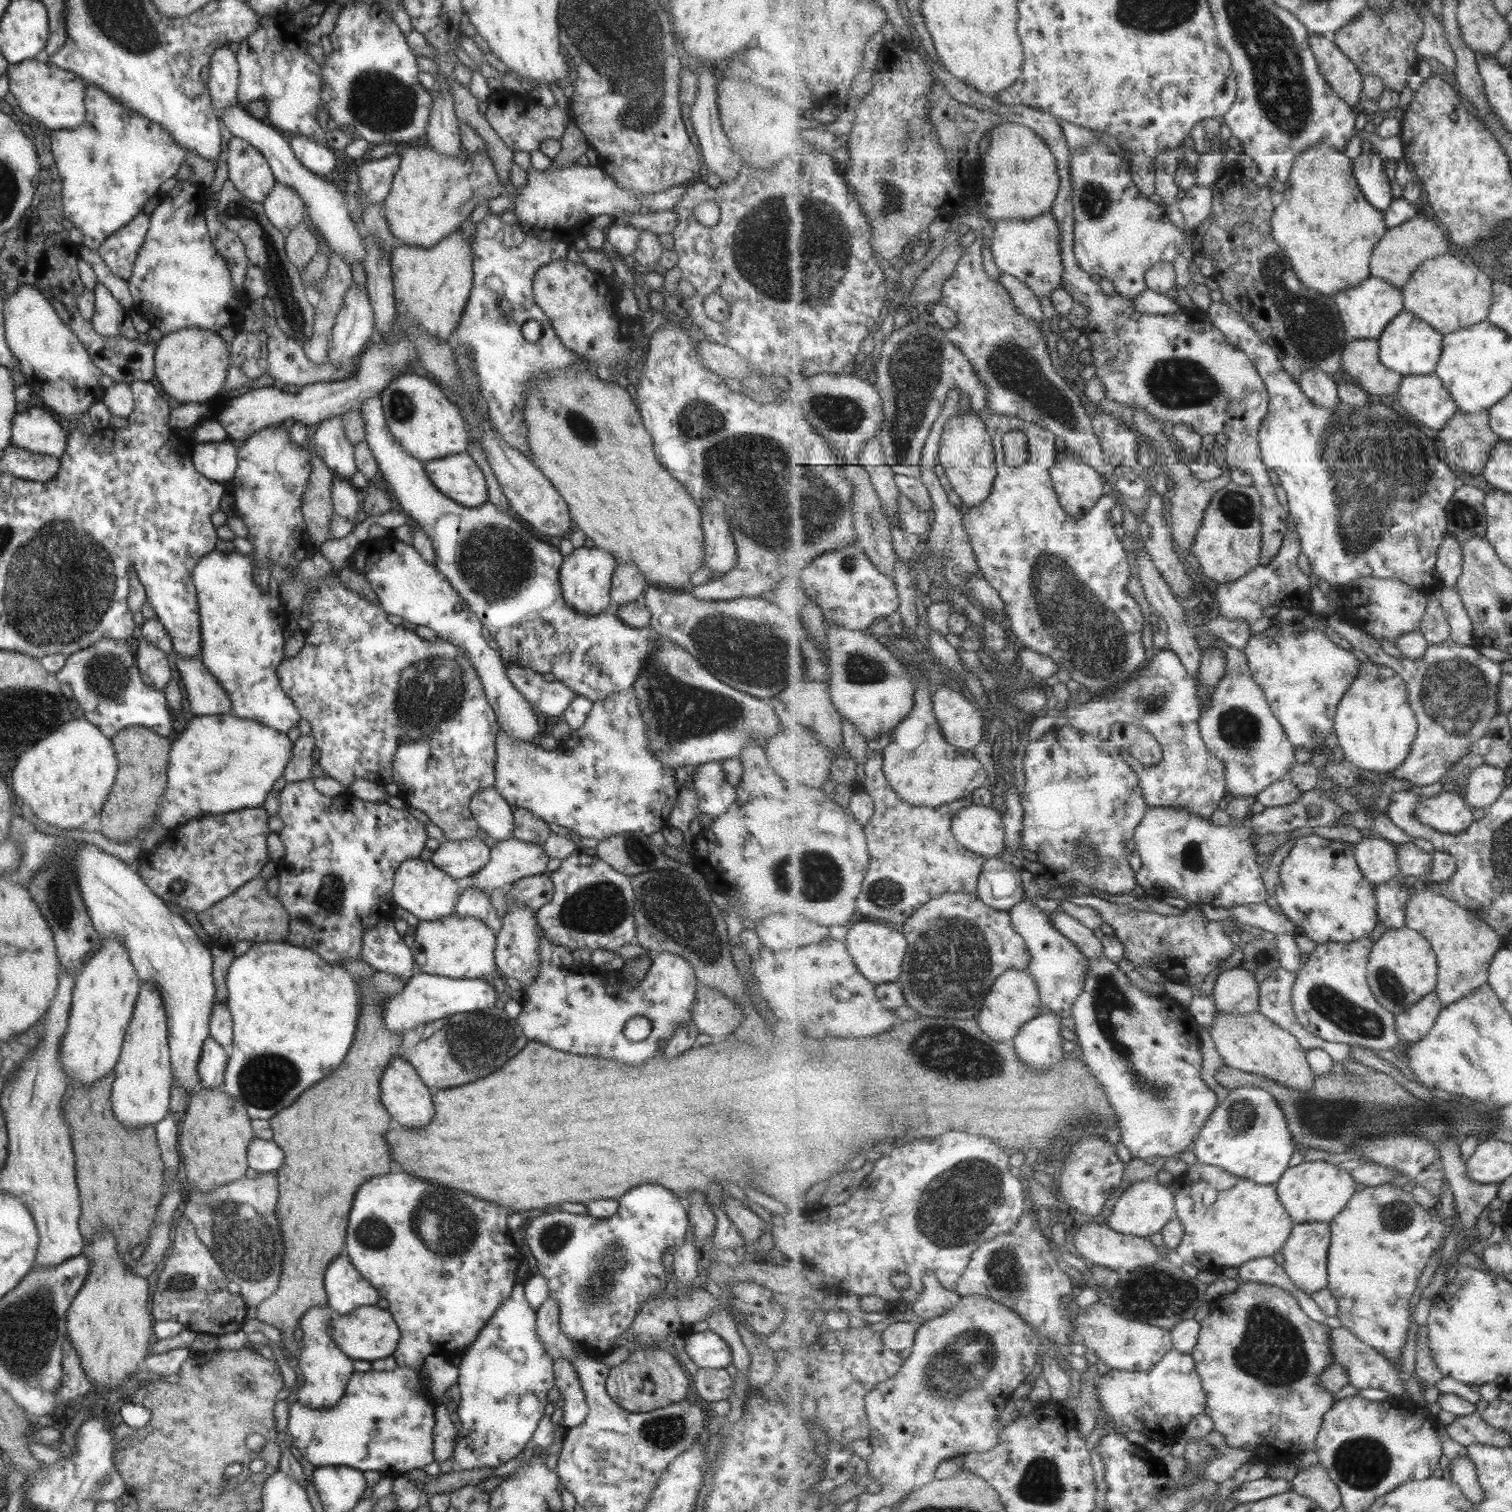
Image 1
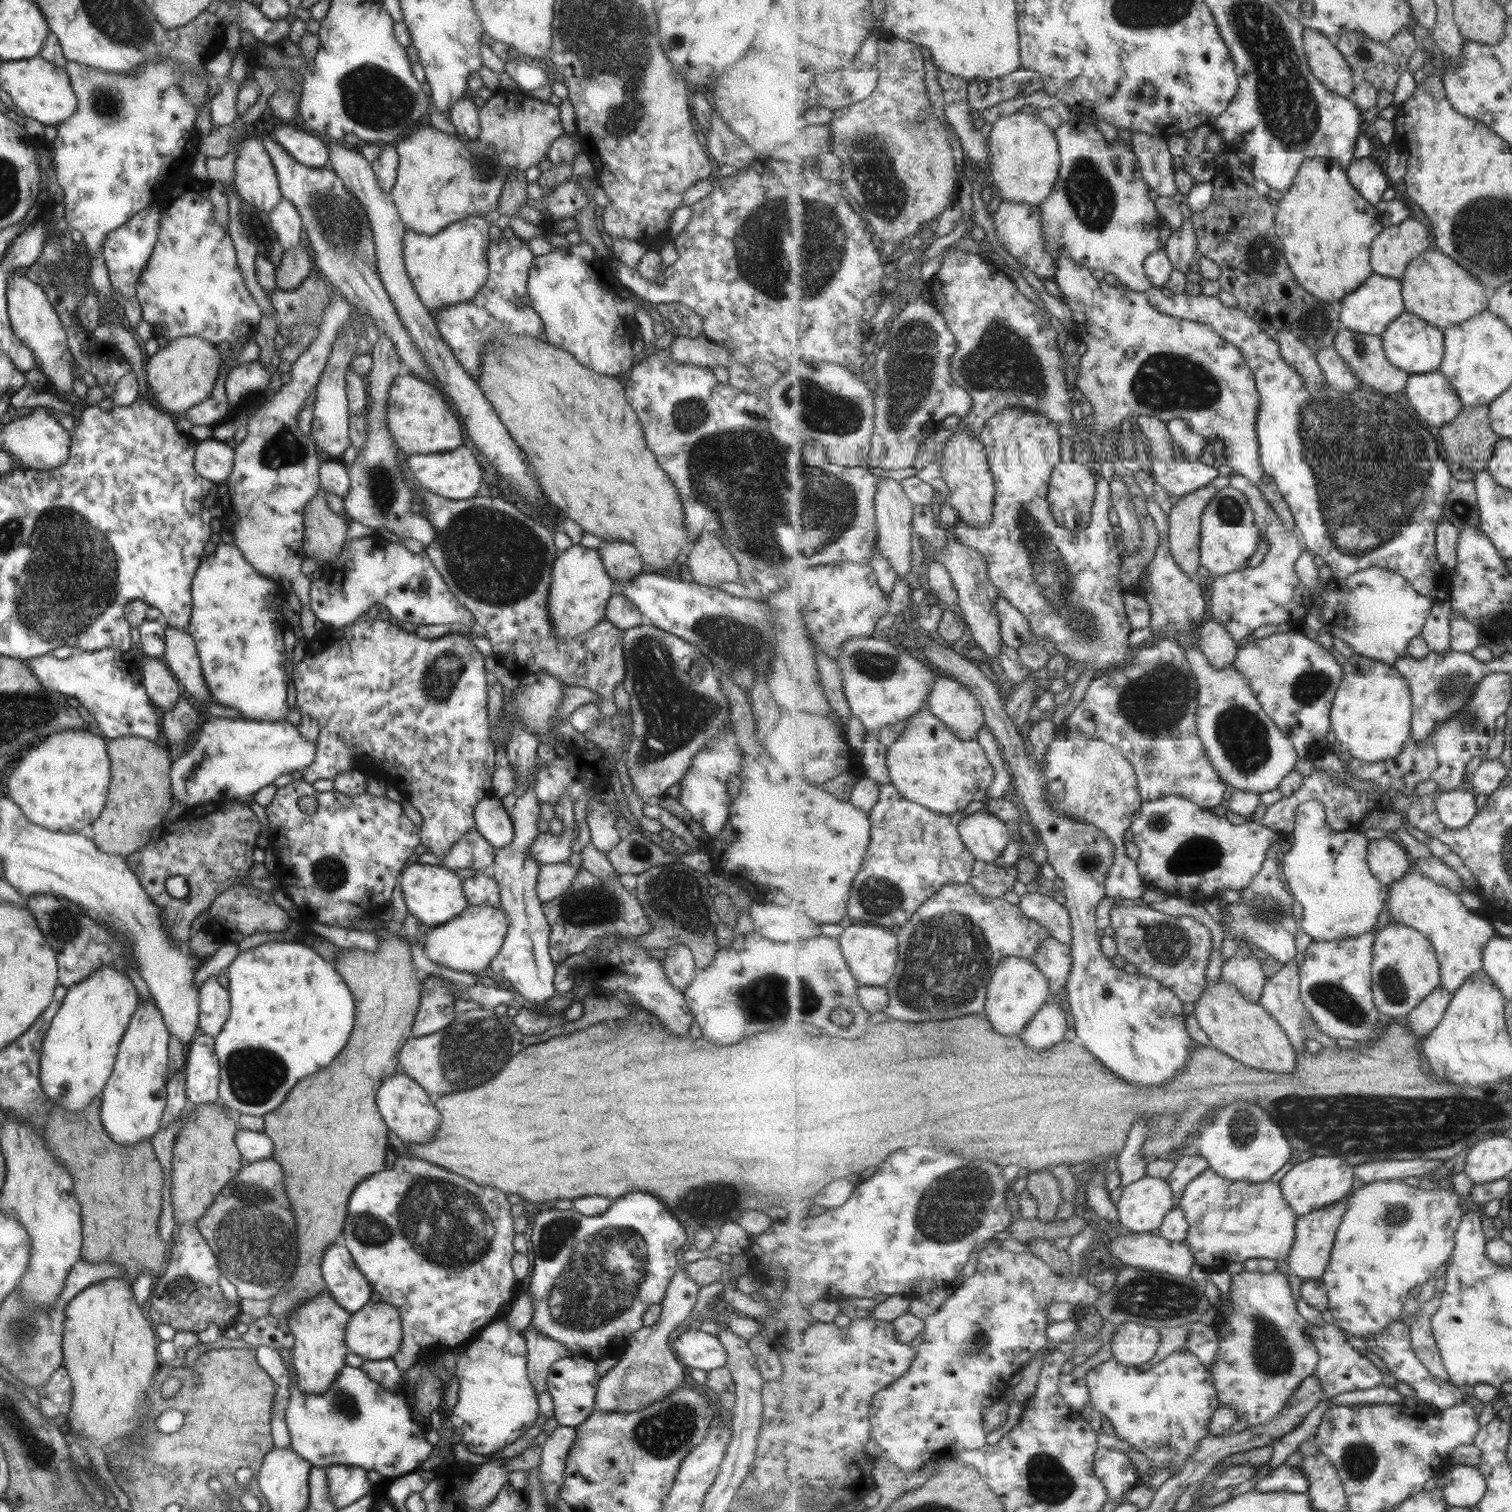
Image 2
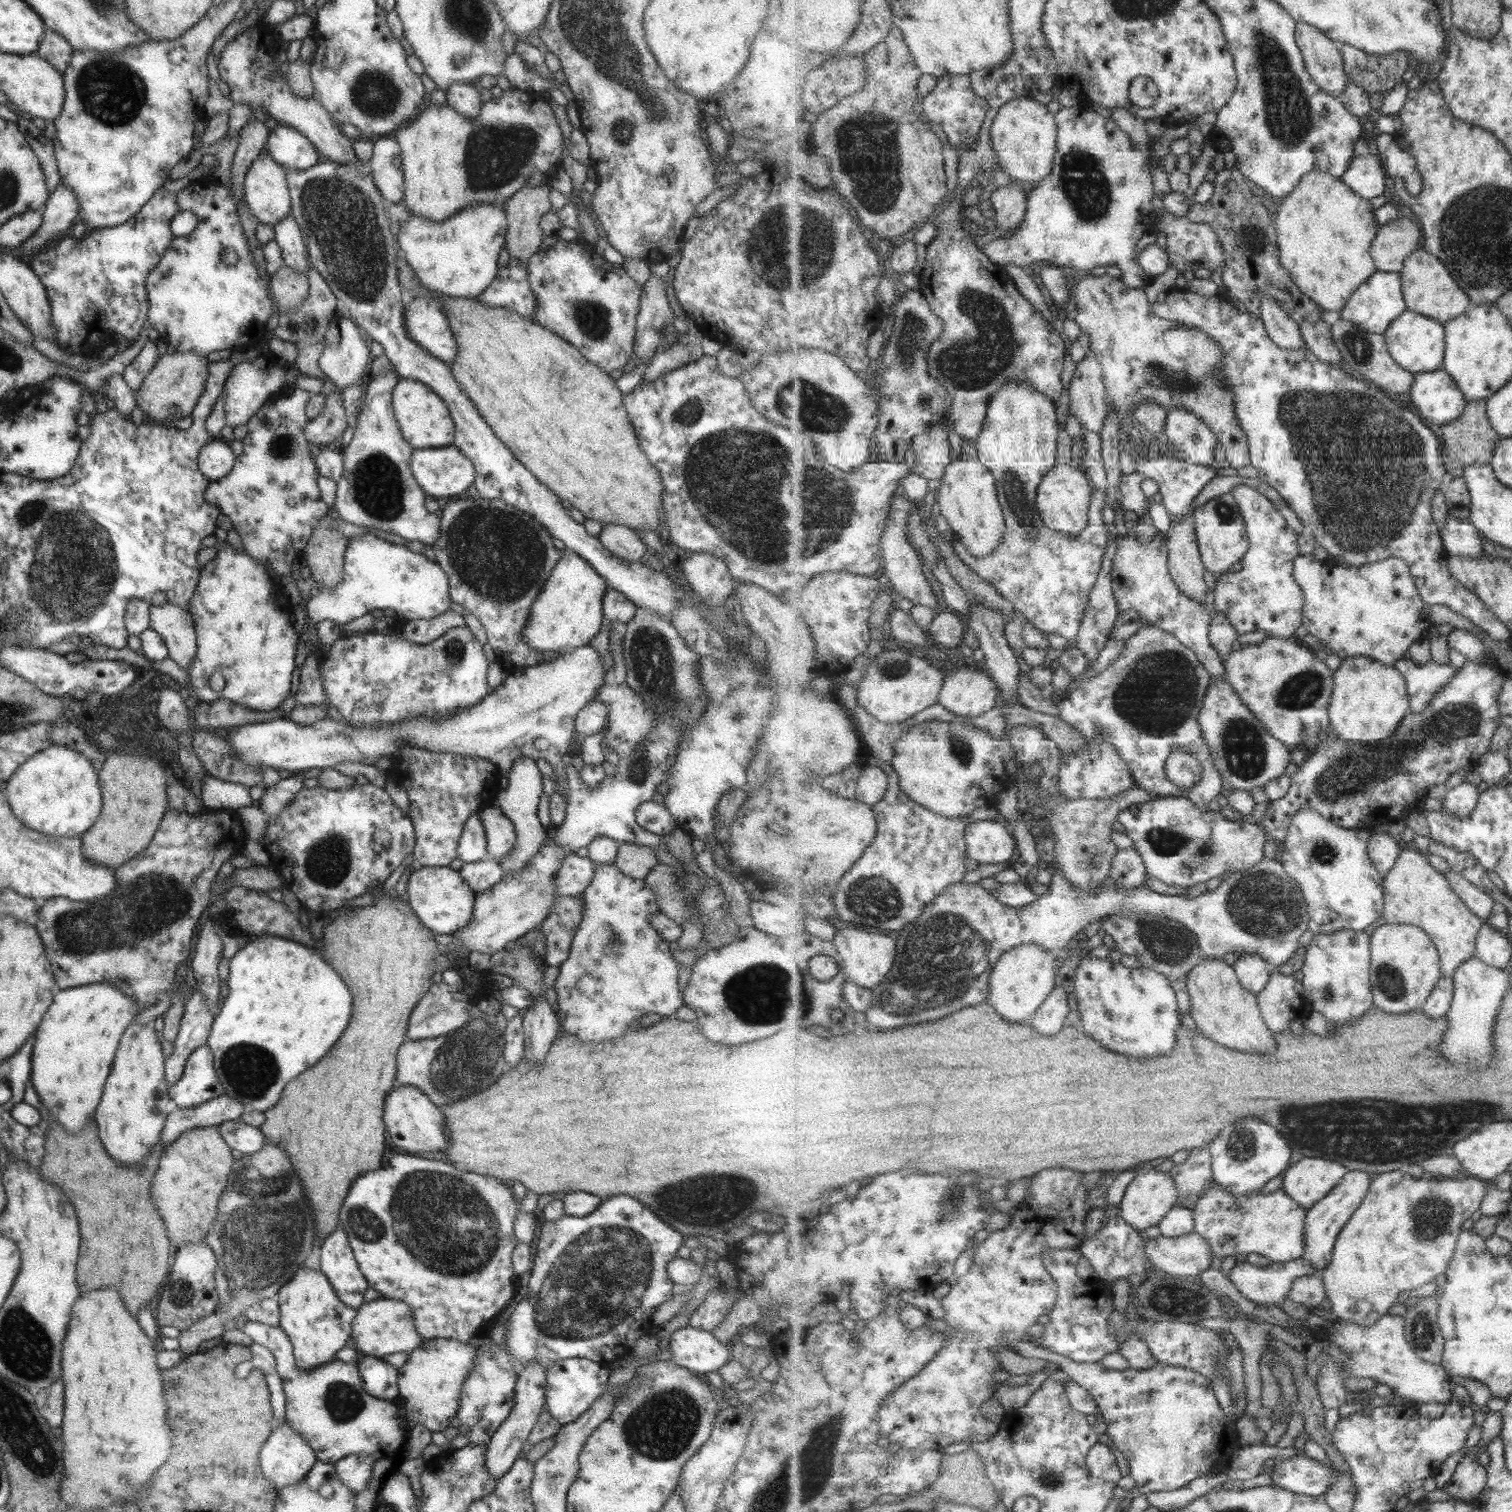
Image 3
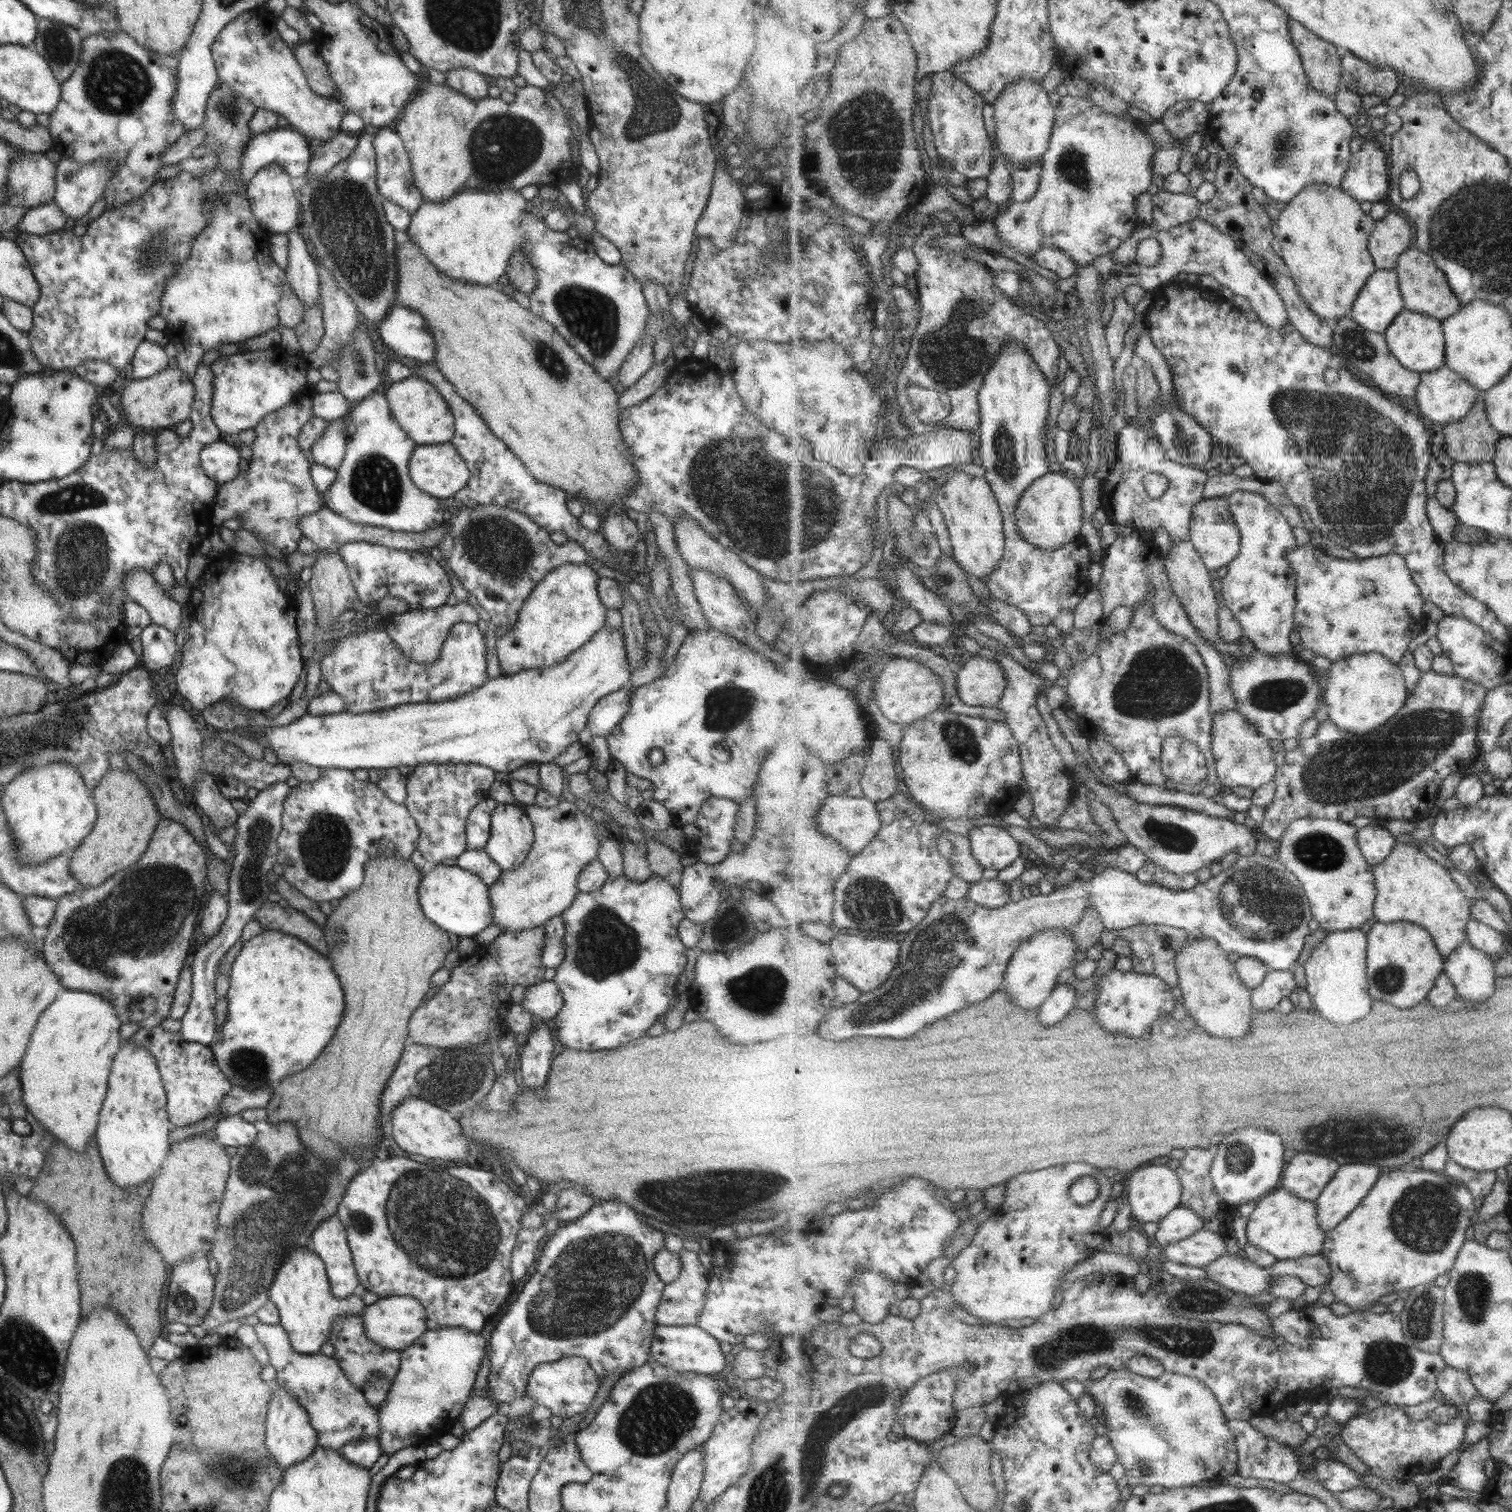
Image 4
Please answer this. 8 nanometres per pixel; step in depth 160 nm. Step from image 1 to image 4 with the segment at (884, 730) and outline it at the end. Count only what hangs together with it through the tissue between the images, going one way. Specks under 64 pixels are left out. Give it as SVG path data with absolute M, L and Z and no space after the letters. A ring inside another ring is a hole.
M903 657L884 659L884 665L873 690L873 697L884 719L909 726L943 707L941 678L931 668Z

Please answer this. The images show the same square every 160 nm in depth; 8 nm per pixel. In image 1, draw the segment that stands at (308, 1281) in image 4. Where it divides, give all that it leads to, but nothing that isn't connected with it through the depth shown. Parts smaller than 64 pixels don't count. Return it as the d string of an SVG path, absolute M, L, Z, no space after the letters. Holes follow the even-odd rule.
M327 1306L311 1307L301 1316L297 1328L299 1350L297 1352L297 1371L303 1376L303 1385L297 1390L297 1401L312 1409L332 1407L343 1396L345 1386L351 1378L352 1361L335 1346L328 1332L332 1310Z

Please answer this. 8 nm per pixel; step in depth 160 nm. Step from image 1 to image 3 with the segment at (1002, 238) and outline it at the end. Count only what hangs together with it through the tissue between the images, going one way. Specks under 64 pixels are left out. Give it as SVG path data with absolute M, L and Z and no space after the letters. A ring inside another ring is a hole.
M1019 185L995 189L991 197L996 212L995 219L1006 233L1014 233L1023 222L1028 208L1029 196Z

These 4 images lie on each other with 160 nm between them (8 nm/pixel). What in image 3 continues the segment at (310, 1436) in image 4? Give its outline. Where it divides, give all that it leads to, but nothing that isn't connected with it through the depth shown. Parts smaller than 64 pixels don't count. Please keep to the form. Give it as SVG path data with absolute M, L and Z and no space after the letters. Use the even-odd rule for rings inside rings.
M286 1421L273 1425L260 1452L261 1472L275 1485L276 1492L301 1480L316 1462L309 1443Z

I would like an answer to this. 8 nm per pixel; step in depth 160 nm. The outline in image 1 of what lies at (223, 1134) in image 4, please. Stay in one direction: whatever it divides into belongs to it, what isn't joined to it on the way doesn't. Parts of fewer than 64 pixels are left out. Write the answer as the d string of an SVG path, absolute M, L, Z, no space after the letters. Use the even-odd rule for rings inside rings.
M253 1137L246 1148L249 1174L273 1173L281 1166L283 1154L272 1140Z

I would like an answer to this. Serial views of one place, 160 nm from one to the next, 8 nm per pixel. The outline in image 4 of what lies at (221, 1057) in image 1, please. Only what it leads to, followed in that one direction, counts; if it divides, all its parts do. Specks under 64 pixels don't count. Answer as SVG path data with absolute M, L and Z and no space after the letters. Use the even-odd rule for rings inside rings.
M160 1026L139 1027L127 1039L133 1046L140 1046L153 1057L166 1096L165 1111L174 1128L195 1124L219 1111L231 1084L219 1070L209 1046L184 1041L180 1031L170 1032Z

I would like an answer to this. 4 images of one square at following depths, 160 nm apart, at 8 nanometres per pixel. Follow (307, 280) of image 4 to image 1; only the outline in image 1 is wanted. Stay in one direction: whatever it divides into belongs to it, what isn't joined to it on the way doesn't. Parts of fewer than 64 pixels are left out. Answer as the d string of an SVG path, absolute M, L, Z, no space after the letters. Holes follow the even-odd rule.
M276 182L262 203L268 221L285 235L303 220L305 209L298 194Z

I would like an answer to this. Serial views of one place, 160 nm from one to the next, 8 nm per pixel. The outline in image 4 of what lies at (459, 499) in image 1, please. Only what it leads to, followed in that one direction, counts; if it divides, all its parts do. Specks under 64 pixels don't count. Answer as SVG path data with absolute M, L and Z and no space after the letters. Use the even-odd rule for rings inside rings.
M450 442L430 445L415 445L408 460L408 475L414 486L432 498L452 499L460 492L469 478L463 459Z

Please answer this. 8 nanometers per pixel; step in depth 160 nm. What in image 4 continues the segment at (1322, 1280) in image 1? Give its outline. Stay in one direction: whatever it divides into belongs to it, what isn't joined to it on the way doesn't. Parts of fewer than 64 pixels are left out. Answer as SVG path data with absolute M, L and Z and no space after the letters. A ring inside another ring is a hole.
M1369 1163L1341 1165L1316 1200L1318 1219L1328 1234L1335 1230L1368 1196L1379 1180L1381 1168Z

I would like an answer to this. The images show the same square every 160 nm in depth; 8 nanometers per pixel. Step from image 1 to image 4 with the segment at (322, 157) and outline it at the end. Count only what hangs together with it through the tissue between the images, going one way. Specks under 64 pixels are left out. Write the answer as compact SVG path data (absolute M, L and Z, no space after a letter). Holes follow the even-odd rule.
M275 128L273 130L261 131L259 134L254 134L249 137L249 140L245 143L243 154L241 154L241 160L238 163L238 169L236 170L236 178L226 175L222 168L217 164L212 168L212 171L203 171L200 175L195 176L189 173L177 173L174 177L161 179L155 181L141 196L134 198L131 202L121 203L118 207L109 207L105 209L97 218L86 223L86 231L81 236L73 235L71 229L61 230L57 232L51 232L46 235L34 235L27 234L21 231L17 231L16 234L11 230L9 237L16 241L17 248L23 253L26 258L27 264L30 265L30 269L36 283L38 284L38 297L30 308L32 310L32 325L26 332L29 348L33 354L33 359L37 360L37 363L43 368L47 368L53 371L63 371L69 369L75 369L79 367L81 363L87 362L87 360L101 360L107 365L111 365L116 372L127 371L133 359L133 354L137 345L144 339L143 334L148 329L147 322L153 318L153 316L159 315L161 310L161 297L162 288L164 287L166 278L169 278L172 274L175 274L180 270L181 265L186 263L189 258L191 245L196 239L196 235L199 234L205 227L206 221L211 216L210 210L214 206L214 200L216 198L222 198L227 193L235 193L236 186L242 182L246 185L253 178L254 174L257 174L259 170L269 166L270 164L276 164L280 166L285 174L288 174L291 178L297 178L297 176L305 176L309 160L311 160L310 148L307 146L309 141L299 133L291 131L289 128Z

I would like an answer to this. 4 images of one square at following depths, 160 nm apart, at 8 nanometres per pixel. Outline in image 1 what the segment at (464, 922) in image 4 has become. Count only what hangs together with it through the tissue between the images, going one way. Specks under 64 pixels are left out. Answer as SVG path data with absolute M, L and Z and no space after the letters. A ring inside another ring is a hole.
M419 858L405 860L393 875L392 902L395 907L413 914L419 921L437 920L453 914L459 896L455 879L438 870L429 861Z

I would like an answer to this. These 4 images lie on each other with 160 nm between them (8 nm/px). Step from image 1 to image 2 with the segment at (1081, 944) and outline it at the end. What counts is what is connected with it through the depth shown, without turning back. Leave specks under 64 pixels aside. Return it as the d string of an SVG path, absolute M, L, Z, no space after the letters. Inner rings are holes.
M1031 888L1021 897L1020 908L1028 918L1039 921L1052 930L1052 936L1064 943L1073 940L1071 915L1069 910L1059 902L1055 902L1050 893Z

